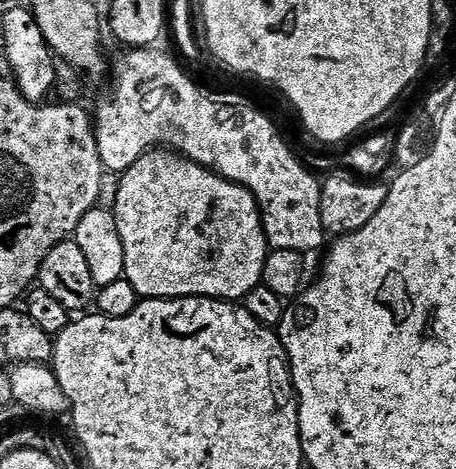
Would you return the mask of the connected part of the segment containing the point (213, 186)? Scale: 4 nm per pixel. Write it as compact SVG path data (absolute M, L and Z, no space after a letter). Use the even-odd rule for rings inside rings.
M162 149L150 150L141 156L128 169L121 174L119 185L112 204L112 212L116 219L116 227L120 232L121 243L124 246L125 280L136 288L139 298L147 300L165 300L175 297L212 297L219 301L231 303L241 302L257 285L262 284L262 272L264 271L264 259L268 252L266 232L262 226L262 213L258 210L256 199L244 187L224 179L211 169L198 165L195 161L189 161L181 153L165 151Z

